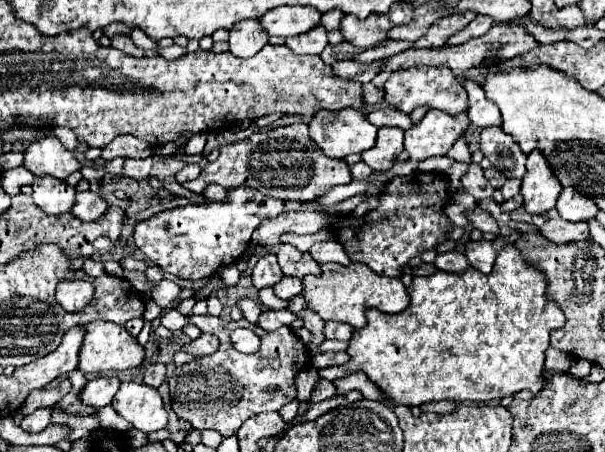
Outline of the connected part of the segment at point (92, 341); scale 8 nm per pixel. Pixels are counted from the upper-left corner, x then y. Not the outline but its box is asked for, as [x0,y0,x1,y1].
[78,319,144,375]

